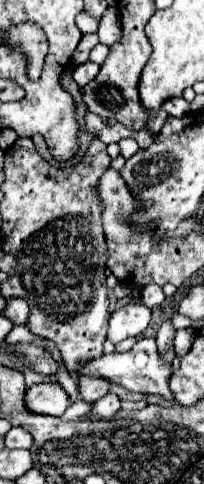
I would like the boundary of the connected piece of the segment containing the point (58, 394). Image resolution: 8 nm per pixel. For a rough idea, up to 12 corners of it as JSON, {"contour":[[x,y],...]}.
{"contour":[[40,383],[26,391],[26,407],[60,417],[70,399],[60,383]]}

